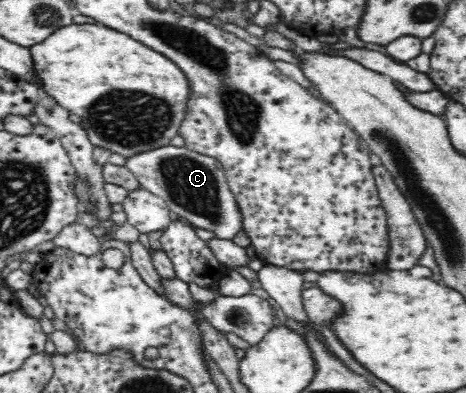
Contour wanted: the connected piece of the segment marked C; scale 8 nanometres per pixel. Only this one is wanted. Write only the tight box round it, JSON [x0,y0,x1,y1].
[126,146,244,239]

